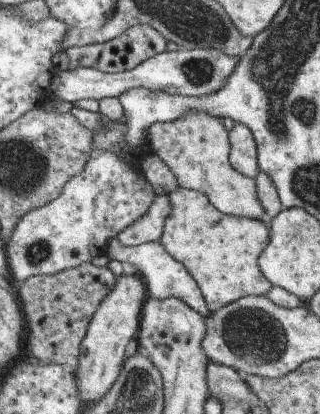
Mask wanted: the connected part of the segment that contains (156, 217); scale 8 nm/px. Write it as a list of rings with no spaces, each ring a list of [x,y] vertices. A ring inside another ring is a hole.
[[[170,194],[157,195],[155,203],[149,208],[148,215],[139,217],[137,221],[133,221],[127,229],[123,229],[116,239],[120,239],[122,244],[126,246],[138,246],[147,242],[155,242],[161,239],[167,218],[173,211],[173,204]]]

